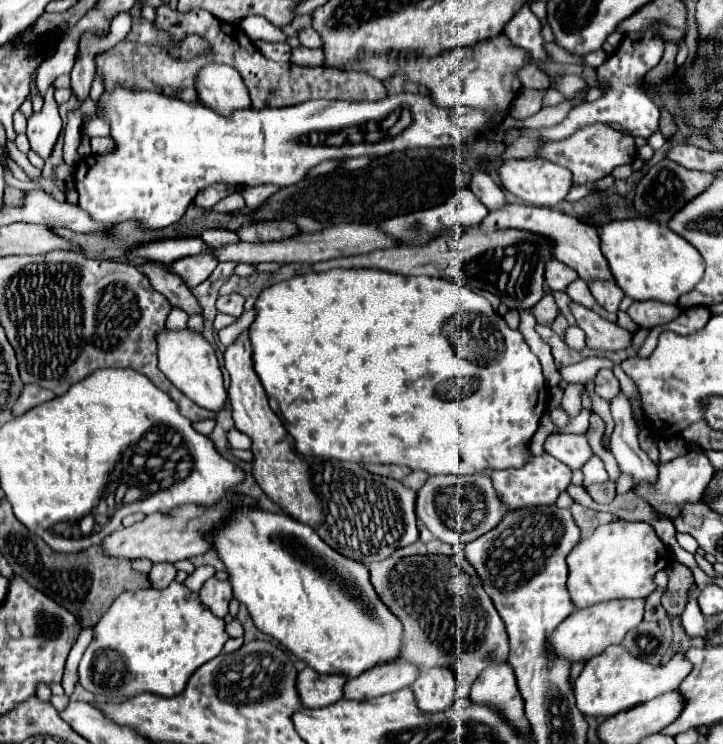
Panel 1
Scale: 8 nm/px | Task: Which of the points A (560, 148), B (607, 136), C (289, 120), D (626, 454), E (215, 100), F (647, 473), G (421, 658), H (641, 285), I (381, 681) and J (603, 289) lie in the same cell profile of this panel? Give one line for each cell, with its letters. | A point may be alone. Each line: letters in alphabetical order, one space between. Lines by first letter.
A B
C
D F
E
G
H
I
J

